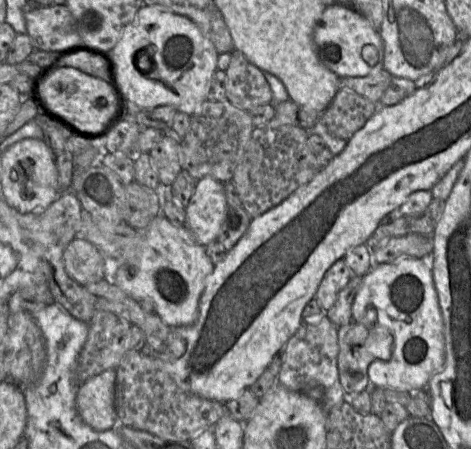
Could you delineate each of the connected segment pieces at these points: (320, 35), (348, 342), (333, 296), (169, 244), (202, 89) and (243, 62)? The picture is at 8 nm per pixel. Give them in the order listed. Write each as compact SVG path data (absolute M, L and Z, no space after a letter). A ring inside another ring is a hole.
M334 3L325 7L314 28L313 43L320 62L340 78L365 77L373 71L384 69L384 44L380 33L362 14L346 5ZM365 45L372 45L378 51L375 66L370 66L361 56Z
M375 309L366 311L362 321L353 320L337 328L339 353L337 367L339 381L345 394L355 394L366 390L369 383L368 367L375 359L388 360L391 357L393 336L377 323Z
M343 259L337 260L325 273L315 295L319 306L327 312L335 303L339 292L353 276Z
M162 214L156 216L146 228L137 230L137 235L124 247L120 259L115 259L114 284L138 302L150 300L156 314L171 328L192 325L198 316L199 299L206 279L215 267L206 254L205 247L195 240L186 226L175 225Z
M144 4L138 10L133 21L126 25L119 41L109 51L109 56L114 82L127 104L131 102L142 109L170 105L178 112L192 116L197 108L207 100L209 84L217 70L219 53L189 18L176 14L168 8ZM137 56L146 58L146 72L137 67Z
M238 50L231 53L231 60L226 72L226 98L239 109L251 111L260 105L273 104L273 95L263 72L251 64Z

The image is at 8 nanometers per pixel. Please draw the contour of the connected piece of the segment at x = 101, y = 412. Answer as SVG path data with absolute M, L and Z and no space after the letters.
M110 369L80 385L76 408L82 421L96 431L116 428L115 408L116 371Z

